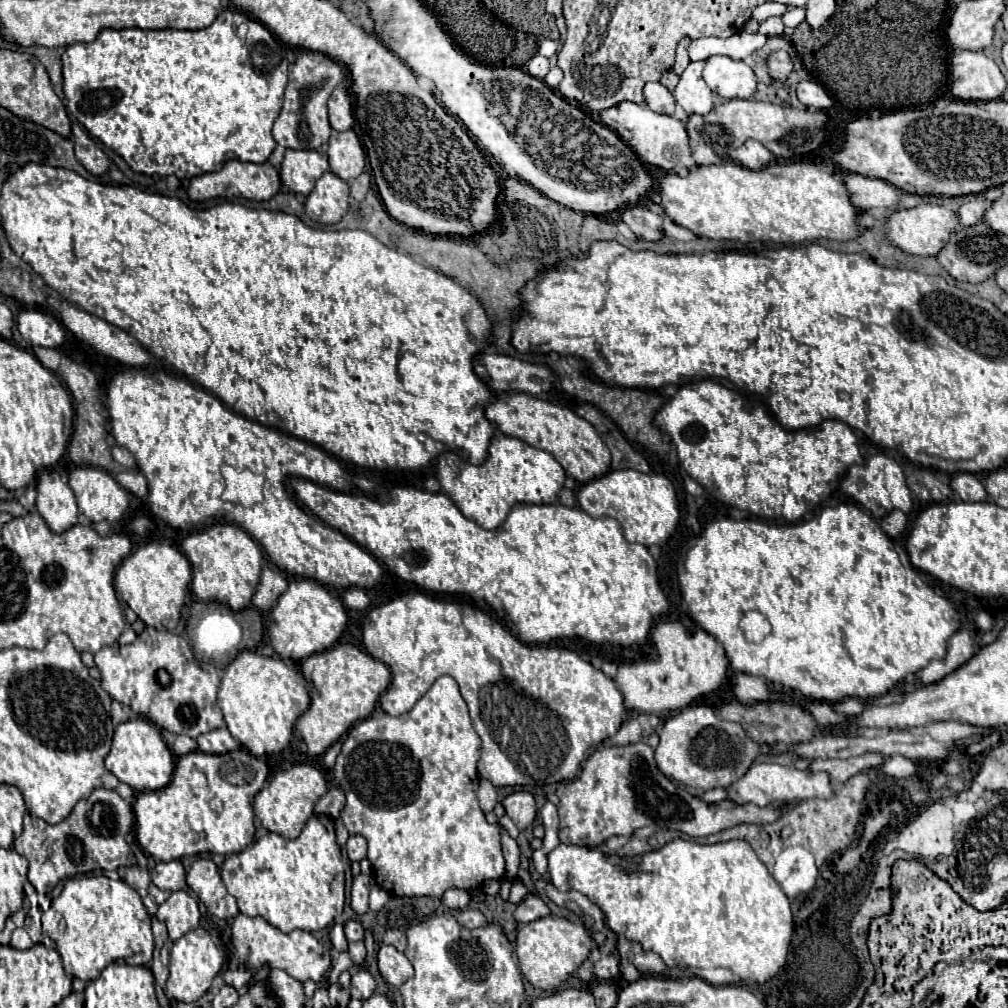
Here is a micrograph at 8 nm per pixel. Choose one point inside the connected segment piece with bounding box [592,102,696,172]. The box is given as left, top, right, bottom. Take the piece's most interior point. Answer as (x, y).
(660, 140)

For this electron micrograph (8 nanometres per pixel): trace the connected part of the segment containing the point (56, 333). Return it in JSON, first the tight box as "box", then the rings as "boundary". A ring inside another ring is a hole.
{"box":[18,310,66,348],"boundary":[[[42,310],[20,312],[18,330],[28,344],[42,348],[60,348],[66,338],[62,322],[54,314]]]}

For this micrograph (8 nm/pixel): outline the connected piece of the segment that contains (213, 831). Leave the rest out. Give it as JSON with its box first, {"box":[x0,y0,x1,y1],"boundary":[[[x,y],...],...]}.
{"box":[134,748,268,860],"boundary":[[[244,748],[236,750],[236,754],[204,754],[190,752],[178,758],[178,766],[174,770],[172,782],[162,790],[148,790],[136,796],[134,814],[136,814],[136,838],[144,850],[148,850],[154,858],[180,860],[184,856],[196,854],[236,854],[242,852],[254,840],[254,810],[252,798],[262,790],[268,778],[268,766],[264,760],[252,756]]]}

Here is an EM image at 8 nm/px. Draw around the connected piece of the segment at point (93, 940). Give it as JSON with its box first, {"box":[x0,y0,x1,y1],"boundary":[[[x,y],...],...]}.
{"box":[41,876,154,982],"boundary":[[[106,876],[70,878],[62,894],[43,913],[41,922],[43,933],[56,942],[66,974],[84,982],[96,980],[102,968],[112,962],[146,966],[154,952],[150,916],[138,892],[124,880],[110,880]]]}

